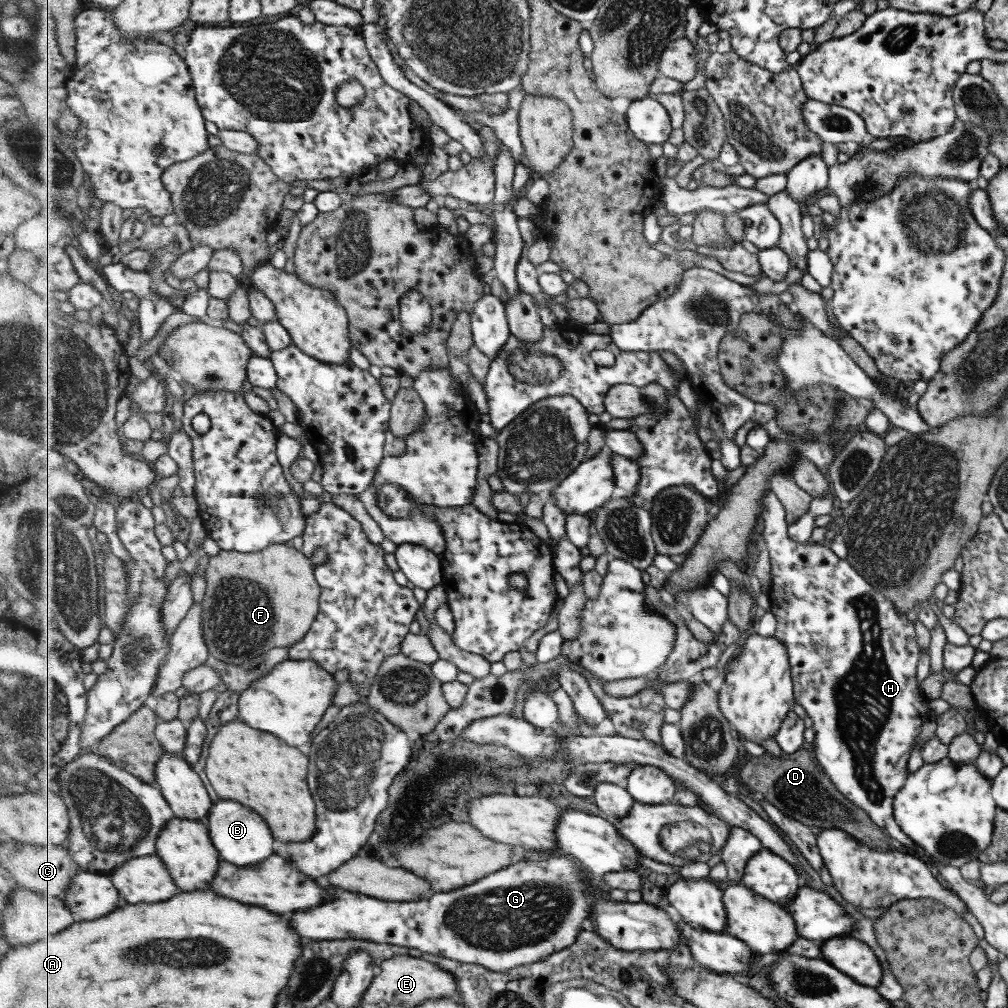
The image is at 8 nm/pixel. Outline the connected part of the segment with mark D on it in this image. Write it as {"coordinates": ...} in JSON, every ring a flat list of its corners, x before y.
{"coordinates":[[805,750,793,754,785,754,783,759,774,758,767,753,764,756,753,756,740,768,740,778,756,792,758,797,764,797,771,804,782,810,787,816,805,823,815,831,834,828,843,829,851,833,858,841,878,851,897,851,900,849,894,844,888,834,885,834,858,806,851,804,823,774,821,765]]}

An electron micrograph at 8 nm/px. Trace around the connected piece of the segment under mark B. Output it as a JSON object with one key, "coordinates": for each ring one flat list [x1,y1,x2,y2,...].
{"coordinates":[[221,800,212,806,213,812,209,811,207,818,208,831,212,837,213,844,217,844,217,850,221,852,223,860,229,860,237,866,247,866,247,864,259,864,265,858,273,854,275,848,275,838,271,834,271,828,267,822,253,812,251,808,237,804,233,800]]}

